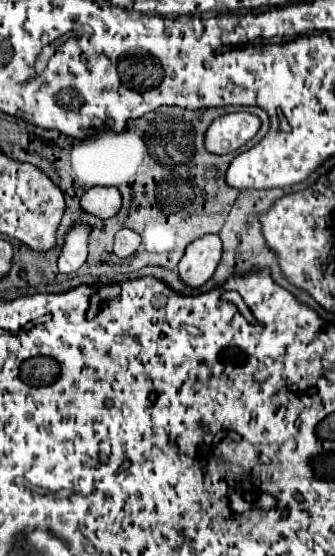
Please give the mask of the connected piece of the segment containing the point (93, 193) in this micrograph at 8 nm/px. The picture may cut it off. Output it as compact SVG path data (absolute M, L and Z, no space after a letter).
M89 188L81 198L81 206L85 212L107 220L119 212L121 194L117 188Z

